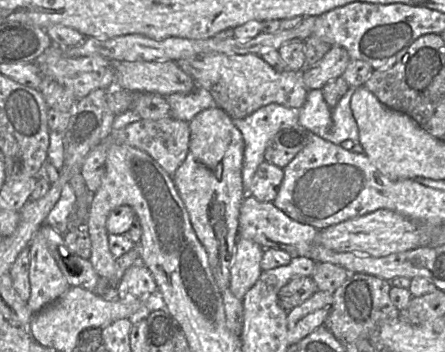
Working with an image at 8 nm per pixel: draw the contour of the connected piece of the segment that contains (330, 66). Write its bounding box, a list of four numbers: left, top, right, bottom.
[303,46,351,91]

